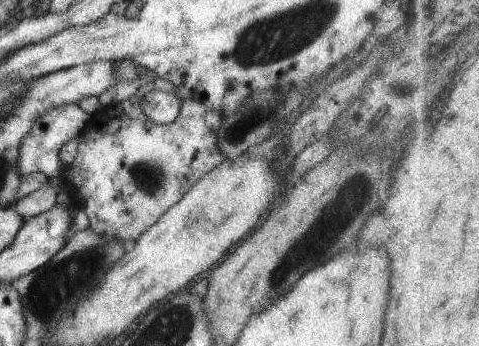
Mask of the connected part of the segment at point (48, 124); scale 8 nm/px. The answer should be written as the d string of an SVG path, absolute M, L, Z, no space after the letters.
M76 103L48 108L48 110L42 112L41 116L34 118L34 123L30 126L28 134L20 140L20 146L18 146L18 156L16 156L18 176L39 172L47 178L59 178L63 171L60 162L58 162L60 146L70 138L78 137L90 118L91 116L81 110Z

